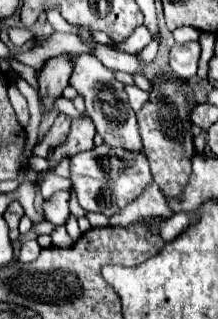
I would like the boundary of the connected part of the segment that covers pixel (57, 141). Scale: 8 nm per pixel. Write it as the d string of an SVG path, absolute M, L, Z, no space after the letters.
M60 113L58 119L56 119L56 123L52 125L52 129L44 135L42 141L36 143L36 147L34 147L34 155L46 159L46 155L48 155L50 149L56 149L58 145L62 145L62 143L66 141L68 131L70 131L70 117L64 115L64 113Z

